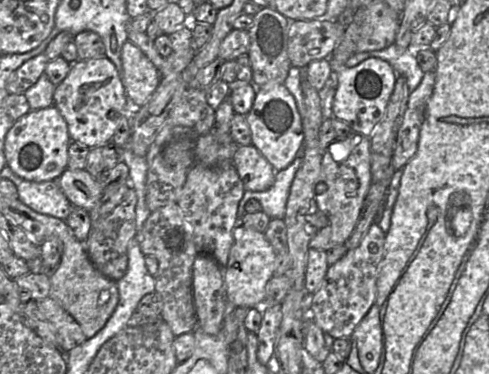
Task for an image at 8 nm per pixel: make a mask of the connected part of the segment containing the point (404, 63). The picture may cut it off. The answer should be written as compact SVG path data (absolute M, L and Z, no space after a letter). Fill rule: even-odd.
M395 43L382 50L355 53L348 59L345 66L347 68L355 67L370 57L380 58L388 62L398 76L405 77L409 94L419 86L425 74L418 65L415 50L403 49Z

